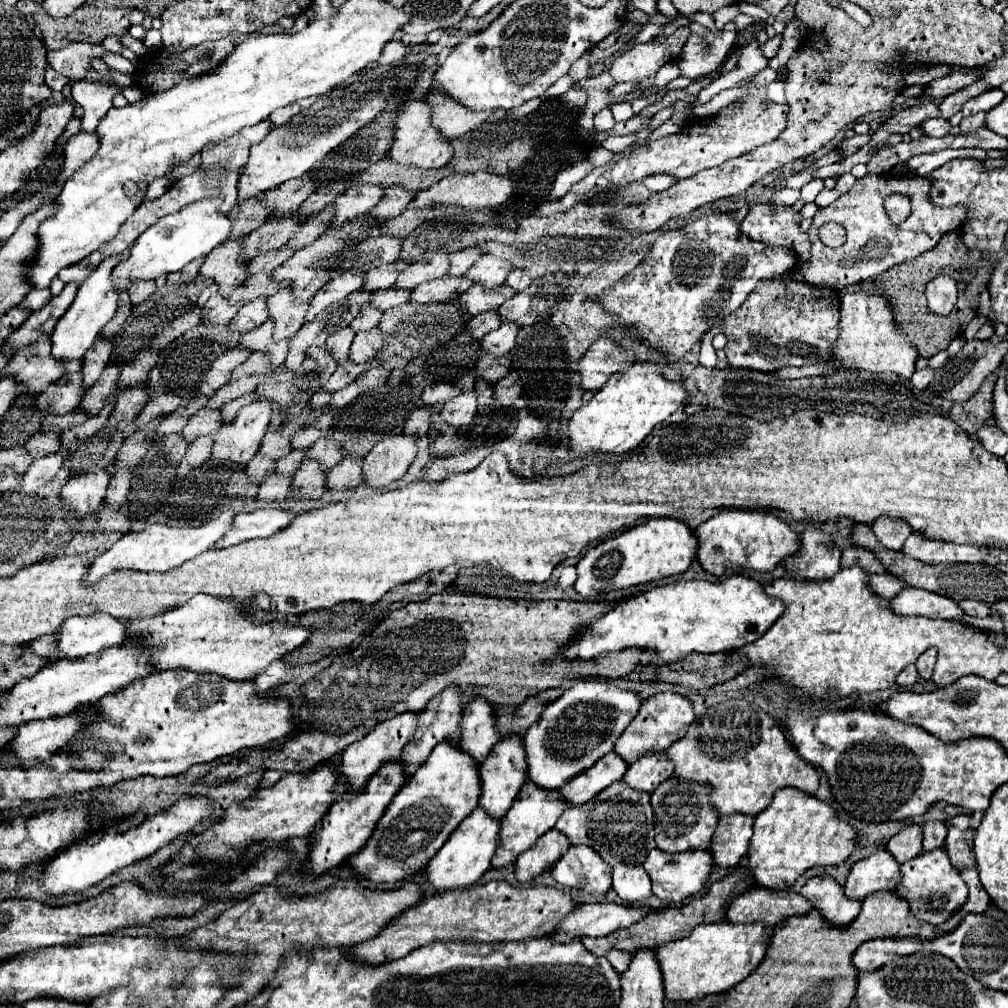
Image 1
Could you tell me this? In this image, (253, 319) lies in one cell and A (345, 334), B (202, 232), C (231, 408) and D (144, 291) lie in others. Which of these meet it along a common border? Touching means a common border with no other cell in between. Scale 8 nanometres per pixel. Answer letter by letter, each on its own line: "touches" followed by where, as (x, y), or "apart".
A: apart
B: apart
C: apart
D: apart

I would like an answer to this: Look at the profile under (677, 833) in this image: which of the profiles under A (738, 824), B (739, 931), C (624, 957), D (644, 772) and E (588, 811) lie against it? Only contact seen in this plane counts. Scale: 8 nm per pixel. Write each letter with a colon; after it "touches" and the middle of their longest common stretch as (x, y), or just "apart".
A: touches (713, 832)
B: apart
C: apart
D: touches (661, 782)
E: touches (652, 820)

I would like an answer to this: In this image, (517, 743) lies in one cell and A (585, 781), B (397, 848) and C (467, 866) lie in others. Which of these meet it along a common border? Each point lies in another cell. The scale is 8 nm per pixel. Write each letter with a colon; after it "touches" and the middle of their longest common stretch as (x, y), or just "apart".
A: apart
B: touches (480, 783)
C: touches (489, 812)

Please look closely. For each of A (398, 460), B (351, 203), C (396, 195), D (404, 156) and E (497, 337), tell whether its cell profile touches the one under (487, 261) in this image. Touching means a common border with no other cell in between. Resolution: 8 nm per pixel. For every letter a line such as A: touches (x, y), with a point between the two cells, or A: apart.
A: apart
B: apart
C: apart
D: apart
E: apart

